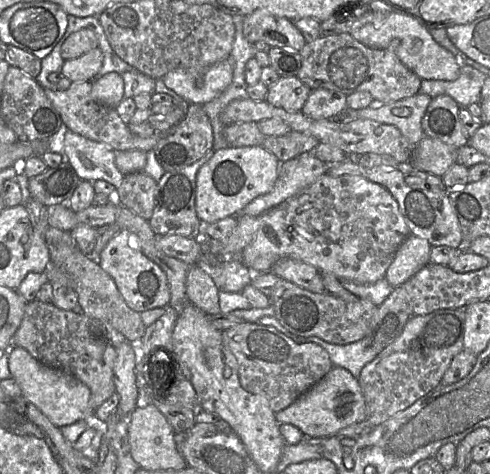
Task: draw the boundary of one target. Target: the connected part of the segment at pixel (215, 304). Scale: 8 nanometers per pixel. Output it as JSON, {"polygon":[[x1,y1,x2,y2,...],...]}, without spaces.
{"polygon":[[192,266,186,278,186,294,189,303,208,315,221,313,219,289,210,274,199,266]]}

